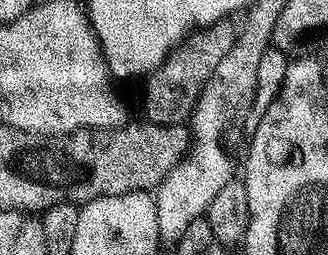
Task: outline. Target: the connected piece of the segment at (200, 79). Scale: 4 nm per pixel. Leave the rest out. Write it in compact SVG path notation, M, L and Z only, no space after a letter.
M210 27L198 31L185 38L184 41L169 54L165 64L150 73L145 85L145 117L151 125L180 125L188 122L197 106L201 88L209 82L210 75L219 67L223 55L231 51L234 30Z

